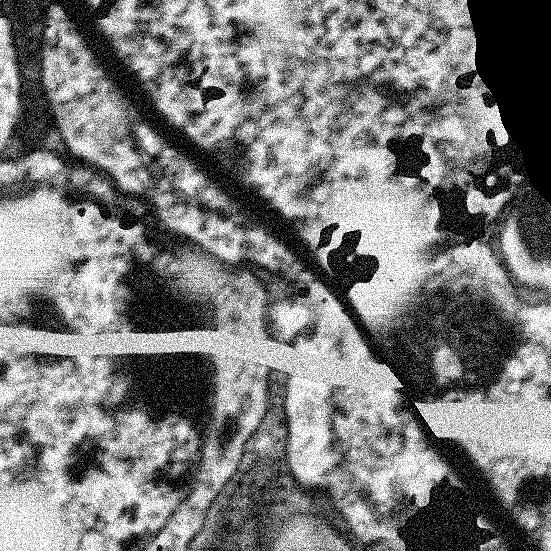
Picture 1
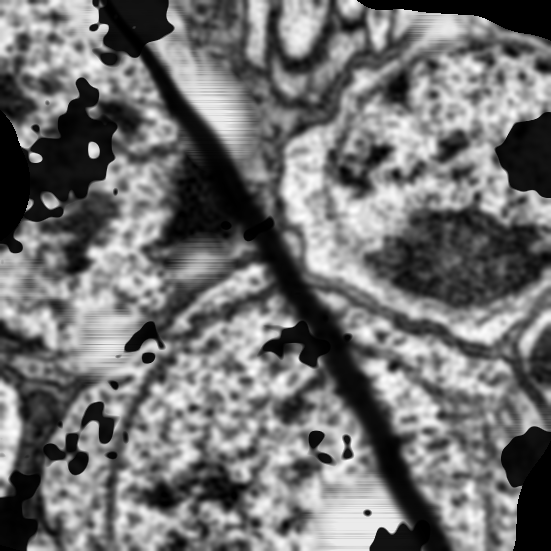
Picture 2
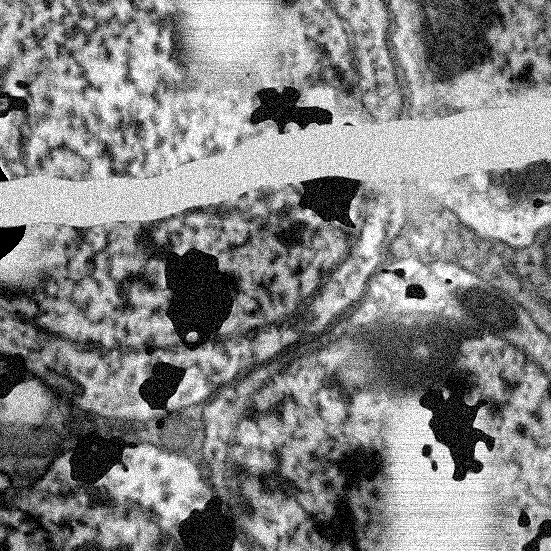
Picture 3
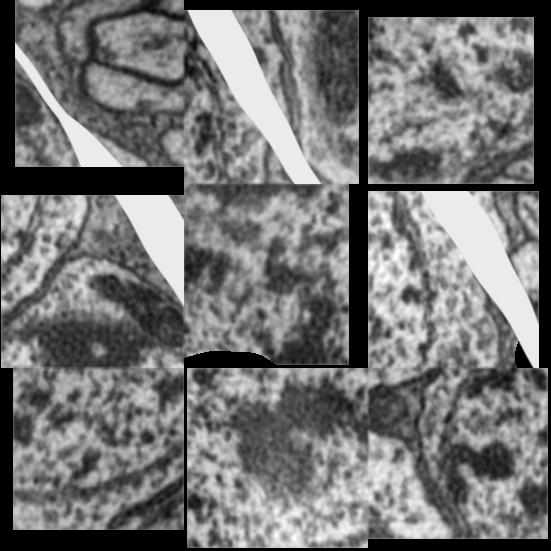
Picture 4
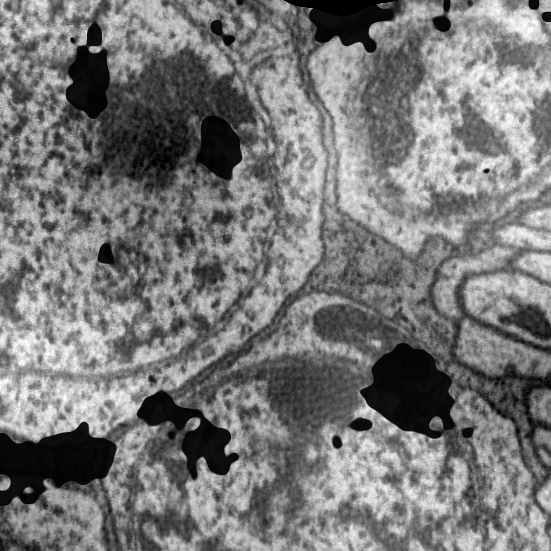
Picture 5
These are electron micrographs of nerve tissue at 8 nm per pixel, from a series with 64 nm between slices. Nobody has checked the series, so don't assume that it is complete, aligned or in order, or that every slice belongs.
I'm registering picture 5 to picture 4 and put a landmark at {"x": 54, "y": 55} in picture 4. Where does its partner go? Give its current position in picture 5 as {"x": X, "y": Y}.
{"x": 436, "y": 314}

